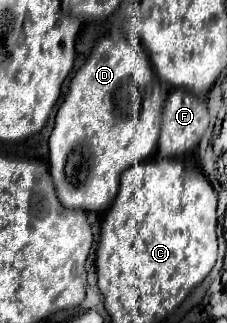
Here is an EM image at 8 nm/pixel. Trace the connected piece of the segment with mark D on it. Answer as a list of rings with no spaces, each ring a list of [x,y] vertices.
[[[104,38],[100,40],[90,58],[86,60],[86,64],[76,72],[76,76],[72,78],[70,82],[70,90],[68,90],[68,96],[64,98],[64,102],[60,104],[58,108],[58,114],[56,114],[56,124],[54,124],[54,130],[50,134],[50,174],[52,174],[52,180],[54,180],[54,186],[56,186],[56,192],[58,192],[58,200],[66,206],[66,208],[82,208],[82,210],[88,210],[88,212],[104,212],[112,206],[114,198],[116,198],[116,192],[120,188],[120,176],[134,164],[146,160],[152,156],[154,148],[156,148],[156,140],[158,140],[158,134],[160,134],[160,116],[162,116],[162,104],[164,104],[164,96],[162,96],[162,88],[156,80],[156,74],[152,72],[152,66],[150,66],[150,60],[146,56],[146,52],[140,48],[140,46],[134,46],[130,44],[126,38]]]

